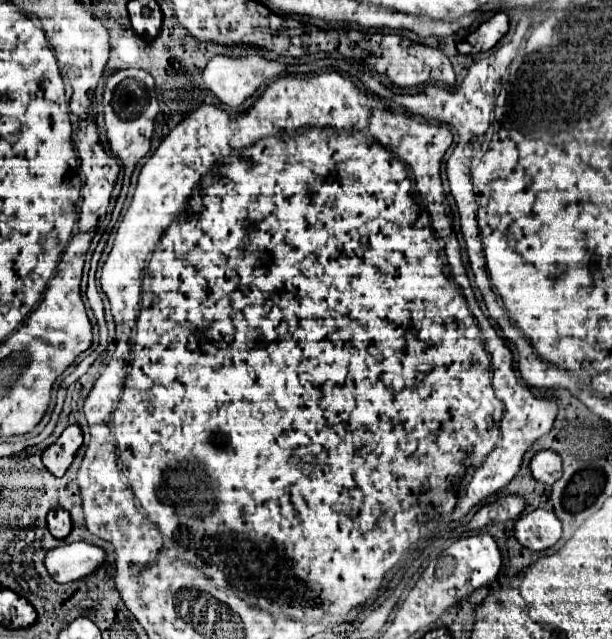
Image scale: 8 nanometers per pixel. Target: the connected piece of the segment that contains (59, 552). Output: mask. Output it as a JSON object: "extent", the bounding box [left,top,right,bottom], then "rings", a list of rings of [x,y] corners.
{"extent":[45,542,105,582],"rings":[[[73,542],[49,550],[45,556],[45,568],[55,582],[73,582],[91,574],[103,560],[105,552],[99,546]]]}

